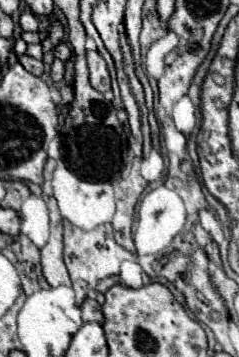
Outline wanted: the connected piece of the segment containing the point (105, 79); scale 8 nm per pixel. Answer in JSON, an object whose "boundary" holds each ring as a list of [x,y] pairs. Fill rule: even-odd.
{"boundary":[[[89,51],[89,79],[91,79],[91,85],[99,93],[109,93],[111,91],[111,79],[109,79],[107,65],[97,51]]]}

